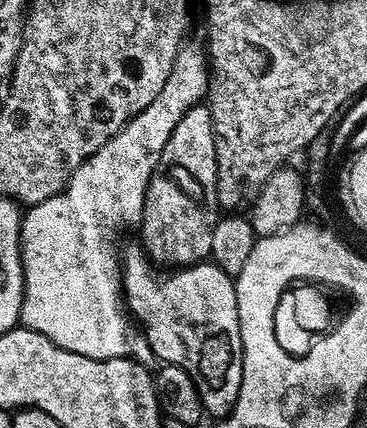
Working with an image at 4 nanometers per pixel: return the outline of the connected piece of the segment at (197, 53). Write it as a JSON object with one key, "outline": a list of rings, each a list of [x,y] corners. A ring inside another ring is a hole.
{"outline":[[[192,39],[186,40],[182,49],[177,53],[177,61],[171,67],[171,75],[167,75],[167,83],[163,83],[163,91],[139,111],[139,115],[132,117],[119,132],[107,139],[95,155],[91,155],[84,163],[78,167],[71,175],[68,185],[51,199],[43,199],[38,205],[28,206],[24,210],[21,218],[21,262],[23,263],[23,279],[25,280],[25,290],[23,291],[23,303],[21,304],[20,324],[31,331],[39,331],[51,339],[51,343],[62,345],[67,351],[75,351],[75,355],[87,355],[91,359],[131,359],[142,363],[148,362],[153,357],[151,347],[147,343],[144,333],[131,320],[130,314],[125,308],[123,300],[123,290],[121,288],[121,267],[119,264],[119,253],[113,250],[113,240],[117,237],[120,229],[125,229],[128,225],[136,226],[141,218],[145,216],[145,192],[149,186],[151,175],[159,163],[159,155],[163,155],[163,147],[167,147],[167,139],[171,139],[171,131],[175,131],[175,126],[179,124],[179,119],[186,114],[186,111],[193,105],[202,104],[206,100],[209,91],[209,63],[207,60],[207,49]]]}

